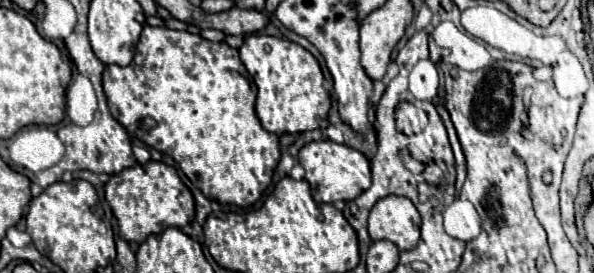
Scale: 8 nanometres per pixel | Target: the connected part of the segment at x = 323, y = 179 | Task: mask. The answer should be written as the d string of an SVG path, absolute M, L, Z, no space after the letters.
M312 141L304 145L298 153L298 161L306 171L306 181L310 183L312 197L316 203L336 203L336 201L350 201L358 197L362 191L370 187L370 161L358 149L348 145L340 145L334 141Z

